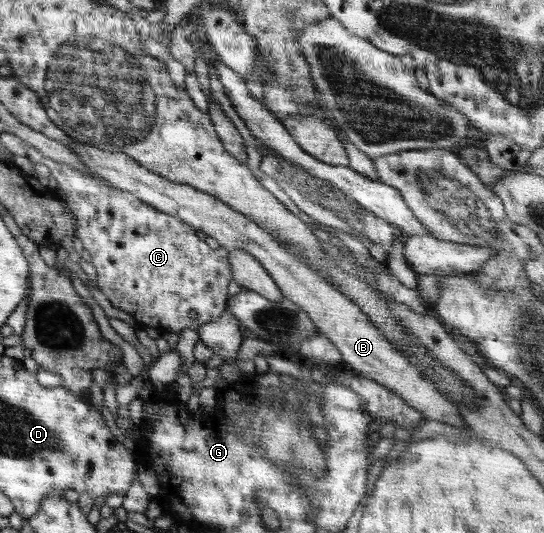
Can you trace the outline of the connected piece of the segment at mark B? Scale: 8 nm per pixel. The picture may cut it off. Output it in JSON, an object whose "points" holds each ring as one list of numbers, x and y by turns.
{"points":[[70,138,67,146,76,152,80,161,85,163,95,176,103,178,103,181,113,188,129,192,160,212,177,218,189,227,203,231,209,240,217,240,217,243,227,252,243,250,255,258,255,261,259,261,276,282,282,294,307,313,317,331,325,334,337,346,342,354,342,360,352,366,355,373,363,374,368,379,392,390,407,404,422,412,424,418,429,421,439,421,454,427,464,425,459,408,449,402,446,396,437,390,436,384,426,378,417,366,411,364,400,351,396,351,392,344,387,342,379,329,371,325,368,317,355,303,331,286,323,276,309,268,305,262,287,253,287,250,283,249,267,230,253,223,248,216,232,210,221,199,214,198,197,188,169,181,158,173,151,172,126,154,99,150,81,144,75,138]]}

